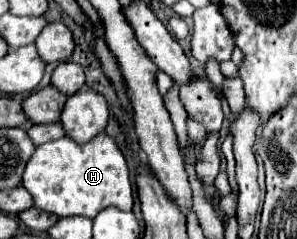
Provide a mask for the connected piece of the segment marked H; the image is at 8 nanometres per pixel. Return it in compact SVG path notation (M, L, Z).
M99 133L95 139L91 139L85 145L77 145L69 137L61 137L57 141L39 145L25 167L21 185L31 193L37 209L55 213L57 217L83 215L83 217L93 219L105 207L117 207L121 211L131 211L131 207L133 207L133 189L131 189L131 181L129 181L127 161L125 161L123 153L119 151L117 143L111 137L107 137L105 133Z

